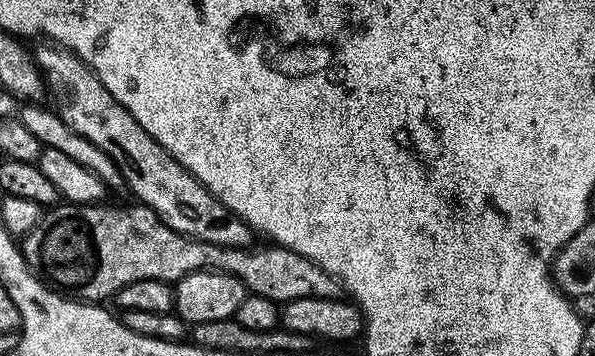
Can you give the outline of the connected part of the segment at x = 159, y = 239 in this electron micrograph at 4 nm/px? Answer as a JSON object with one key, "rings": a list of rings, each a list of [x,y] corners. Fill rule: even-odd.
{"rings":[[[55,205],[45,212],[39,218],[37,225],[28,234],[21,236],[20,246],[22,249],[22,256],[26,259],[31,271],[35,275],[41,277],[47,284],[57,285],[65,291],[67,296],[73,297],[79,301],[106,301],[109,297],[117,296],[120,289],[124,289],[124,285],[132,285],[132,281],[148,281],[155,279],[156,281],[164,281],[165,283],[174,285],[178,280],[183,279],[188,273],[193,271],[222,271],[225,275],[235,275],[240,277],[240,281],[246,286],[247,292],[251,295],[259,295],[262,298],[267,298],[268,301],[281,305],[288,301],[296,301],[300,297],[324,297],[325,299],[337,299],[343,294],[344,288],[339,283],[337,277],[332,273],[325,271],[320,265],[316,265],[316,261],[312,261],[308,257],[304,257],[300,253],[296,253],[291,247],[279,247],[277,245],[266,245],[270,247],[258,247],[259,245],[251,245],[245,247],[221,247],[215,243],[208,241],[200,241],[193,239],[190,235],[181,235],[172,229],[168,229],[168,225],[164,225],[164,221],[160,221],[160,217],[156,217],[156,213],[152,213],[150,207],[143,207],[141,205],[133,205],[134,207],[106,207],[107,205]]]}

